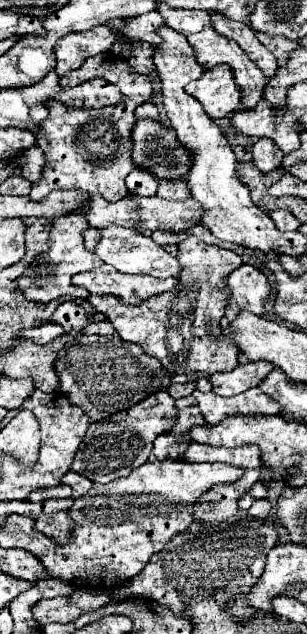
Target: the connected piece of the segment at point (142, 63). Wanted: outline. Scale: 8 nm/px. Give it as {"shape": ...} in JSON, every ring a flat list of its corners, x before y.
{"shape":[[132,41,132,45,136,47,136,53,132,59,128,59,128,65,132,71,136,73,144,73,150,75,154,71,154,63,152,63,152,45,146,41]]}

